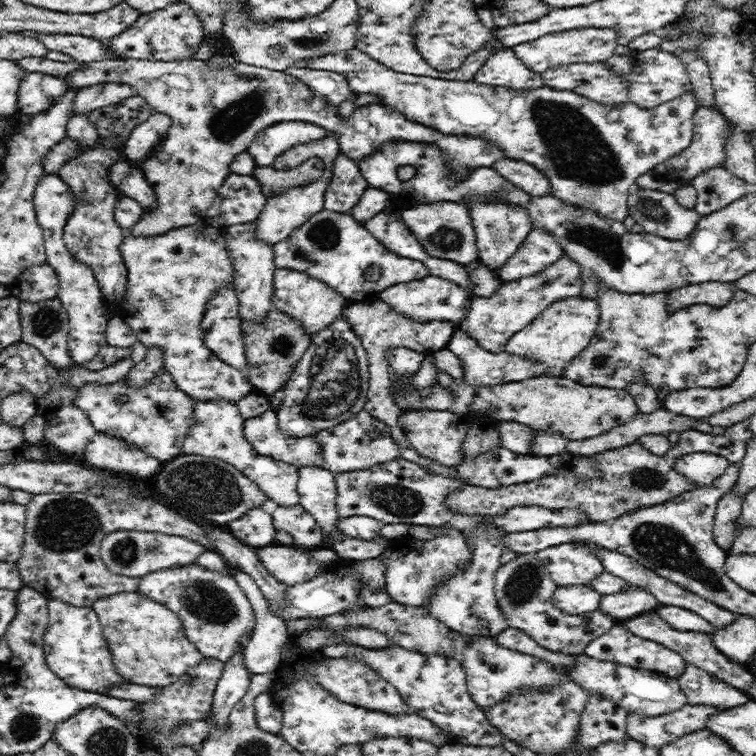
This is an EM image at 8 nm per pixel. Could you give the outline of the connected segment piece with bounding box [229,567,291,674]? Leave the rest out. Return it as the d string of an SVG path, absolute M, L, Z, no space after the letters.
M229 567L229 570L234 574L234 578L238 581L241 590L251 602L256 621L249 643L244 652L246 669L248 669L251 674L275 672L282 664L282 648L284 648L284 644L291 638L290 633L286 629L286 620L272 613L268 601L264 598L260 588L249 574L231 567Z

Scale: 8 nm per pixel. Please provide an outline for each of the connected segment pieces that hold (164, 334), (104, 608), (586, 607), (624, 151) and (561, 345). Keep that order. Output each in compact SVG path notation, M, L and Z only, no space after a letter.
M203 221L172 229L149 239L126 233L121 244L122 257L128 269L128 284L125 303L119 304L115 310L148 350L150 348L164 350L165 369L169 370L178 388L200 402L237 403L255 391L244 372L229 366L206 347L202 328L199 327L202 324L203 313L206 312L207 301L219 288L233 280L232 264L225 244L223 230Z
M138 592L104 596L92 608L102 625L113 667L128 683L167 687L204 658L187 639L178 616Z
M590 586L559 587L554 592L550 603L557 613L561 613L565 617L571 615L584 616L585 612L599 609L601 596Z
M354 47L347 51L340 51L337 53L330 53L324 56L295 60L294 67L298 68L312 68L316 70L327 70L337 72L344 75L348 80L351 80L352 92L358 94L374 94L380 98L381 104L387 105L390 108L395 109L398 113L406 116L408 120L424 124L435 131L442 132L443 135L466 135L468 138L474 136L476 139L487 140L488 143L498 147L503 154L514 160L522 160L528 164L534 165L539 171L543 172L543 175L549 180L550 190L557 197L561 197L563 201L567 201L573 205L579 205L585 209L597 209L602 216L608 217L608 219L614 219L617 221L623 221L629 214L627 207L627 198L632 189L635 188L635 182L638 176L646 174L648 171L652 171L665 160L668 160L671 156L682 152L685 148L690 146L693 139L694 123L693 118L698 111L698 99L692 86L687 89L685 93L680 96L675 96L672 100L660 104L654 109L642 109L633 102L626 101L626 104L602 104L601 101L590 100L587 96L582 96L574 91L563 91L562 89L555 89L548 85L541 86L540 88L533 89L513 89L506 86L493 86L489 84L478 84L472 81L450 80L442 79L438 77L429 76L414 76L414 74L408 74L405 72L396 72L384 66L384 64L374 60L373 57L367 55L365 52L358 50Z
M581 294L554 302L539 316L516 332L503 346L505 352L522 357L532 357L548 365L546 375L563 376L563 369L574 357L579 356L594 338L600 323L599 303L596 299L583 297Z

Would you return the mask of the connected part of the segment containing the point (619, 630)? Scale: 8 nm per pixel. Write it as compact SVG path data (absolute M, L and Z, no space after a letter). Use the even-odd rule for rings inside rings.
M616 623L608 632L588 643L585 653L590 658L599 661L615 662L624 666L643 668L649 671L658 671L667 674L671 678L679 677L685 670L686 661L674 650L666 648L654 640L648 640L636 636L628 627Z

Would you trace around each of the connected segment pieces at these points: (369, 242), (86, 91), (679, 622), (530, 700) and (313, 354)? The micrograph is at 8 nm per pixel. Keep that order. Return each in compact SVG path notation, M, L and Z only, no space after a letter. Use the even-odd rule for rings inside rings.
M323 208L284 240L273 245L276 268L291 268L318 277L354 303L374 300L386 288L398 283L420 280L429 270L419 260L407 259L388 250L384 243L358 222L351 214ZM368 266L380 266L380 278L371 282L364 278Z
M100 83L94 86L77 89L71 111L74 115L87 114L92 110L111 104L118 104L121 100L136 94L129 84L124 83Z
M661 605L654 612L675 631L702 632L707 635L712 635L716 631L709 620L684 607Z
M573 680L540 686L538 689L515 689L486 710L486 718L503 734L518 744L539 752L558 754L571 747L579 729L579 716L586 706L588 691Z
M344 312L332 325L320 330L296 363L286 382L283 403L277 410L278 424L286 436L310 436L352 419L365 408L369 390L369 366L360 338Z

